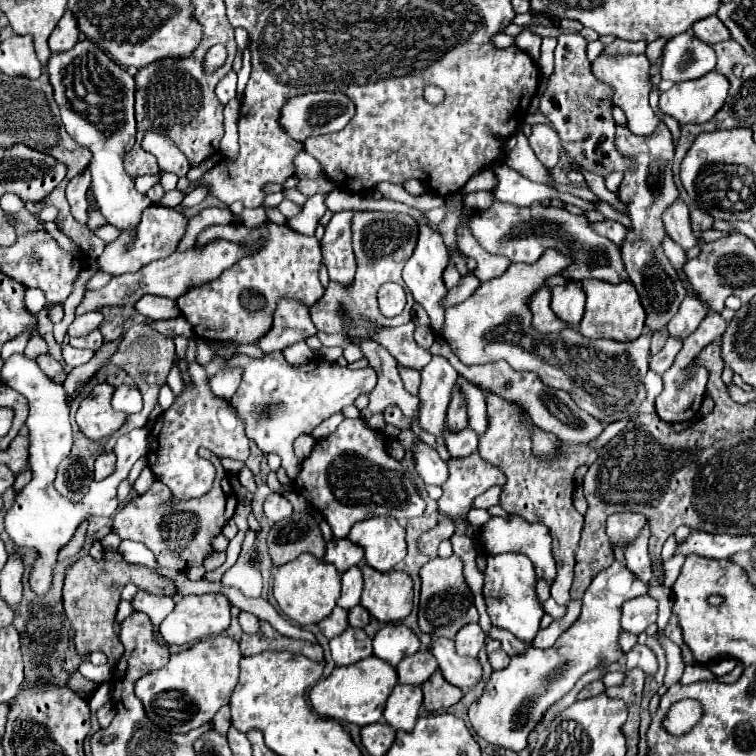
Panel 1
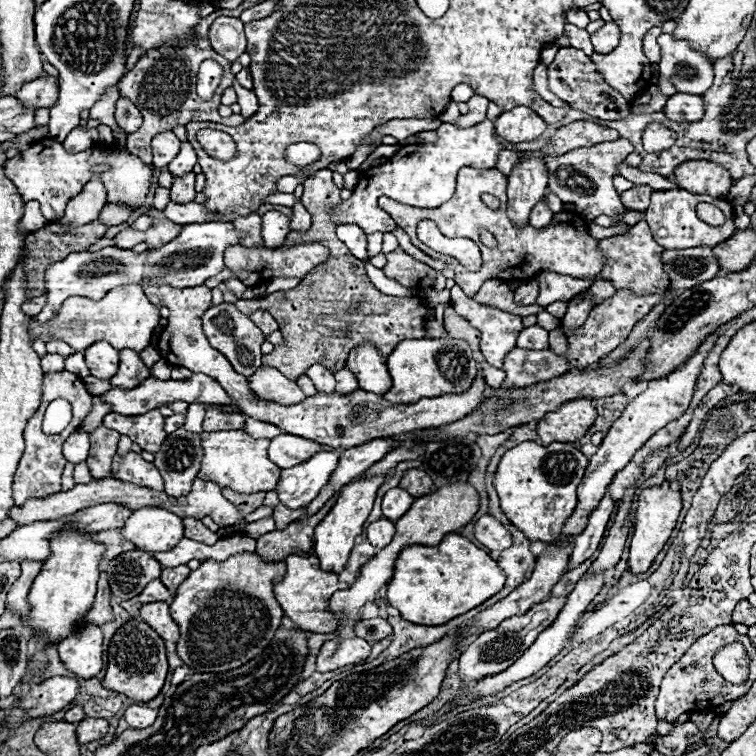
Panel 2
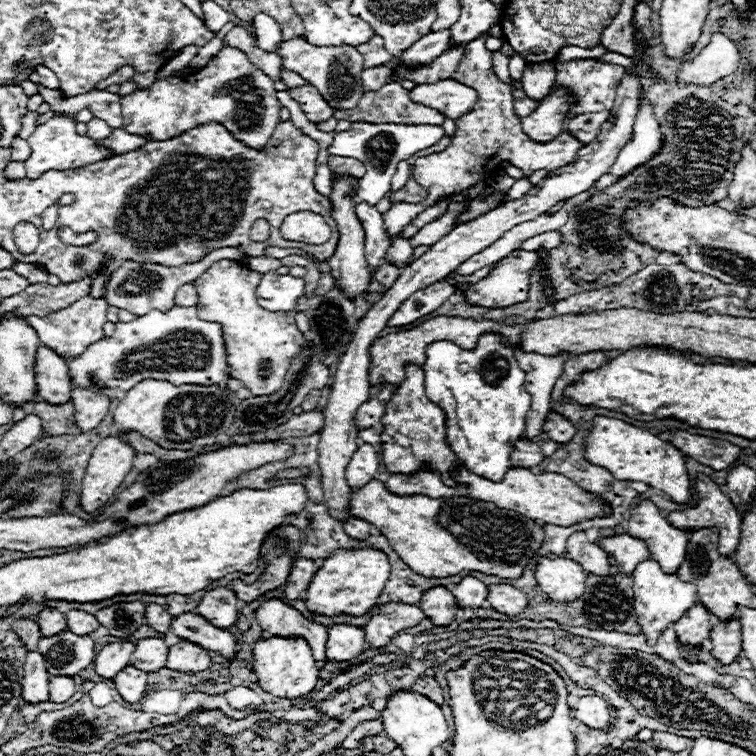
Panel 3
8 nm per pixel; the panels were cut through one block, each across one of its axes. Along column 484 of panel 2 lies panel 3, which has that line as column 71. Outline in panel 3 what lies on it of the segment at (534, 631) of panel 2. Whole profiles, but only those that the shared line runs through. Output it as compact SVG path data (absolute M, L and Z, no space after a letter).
M64 630L56 636L42 636L38 642L40 654L46 658L46 670L54 676L76 676L80 670L94 662L94 640Z

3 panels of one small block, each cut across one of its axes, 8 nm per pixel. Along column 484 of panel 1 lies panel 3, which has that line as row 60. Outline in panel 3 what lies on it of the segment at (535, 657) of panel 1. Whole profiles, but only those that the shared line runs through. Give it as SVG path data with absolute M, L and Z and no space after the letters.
M716 32L710 42L694 60L686 60L678 68L678 80L686 84L712 86L716 80L736 72L740 64L740 52L734 42Z

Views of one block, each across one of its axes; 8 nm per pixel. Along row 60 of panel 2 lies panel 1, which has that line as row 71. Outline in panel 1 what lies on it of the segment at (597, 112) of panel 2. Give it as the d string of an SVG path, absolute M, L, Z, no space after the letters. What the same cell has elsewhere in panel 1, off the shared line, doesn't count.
M574 32L558 36L558 46L554 50L554 72L548 78L548 86L540 98L538 110L552 122L562 140L566 156L584 170L596 172L606 178L610 172L634 170L634 162L620 154L614 146L616 124L612 118L614 104L610 98L610 86L594 78L590 60L586 58L586 44L588 40Z

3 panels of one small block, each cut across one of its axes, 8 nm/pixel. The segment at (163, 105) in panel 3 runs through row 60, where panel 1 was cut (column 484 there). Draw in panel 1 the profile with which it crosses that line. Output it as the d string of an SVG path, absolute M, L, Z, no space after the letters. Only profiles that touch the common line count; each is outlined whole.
M494 200L490 208L472 212L468 216L468 228L488 254L506 256L510 262L534 264L546 250L552 248L562 250L562 254L570 254L570 258L574 258L574 266L570 266L570 270L562 274L566 280L628 280L628 274L620 258L620 248L608 238L600 236L596 230L590 230L588 218L570 214L564 206L544 206L542 202L534 202L530 206L516 206L510 202Z

